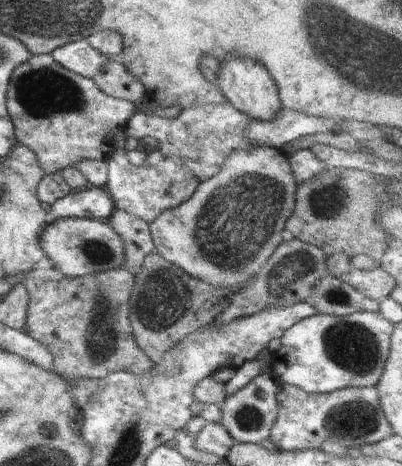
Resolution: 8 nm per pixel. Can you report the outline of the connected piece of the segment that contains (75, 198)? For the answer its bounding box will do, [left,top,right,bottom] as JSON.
[47,187,116,221]

